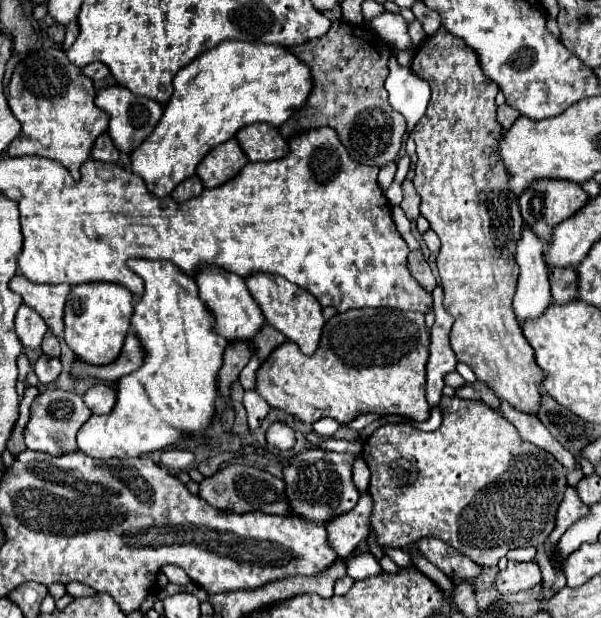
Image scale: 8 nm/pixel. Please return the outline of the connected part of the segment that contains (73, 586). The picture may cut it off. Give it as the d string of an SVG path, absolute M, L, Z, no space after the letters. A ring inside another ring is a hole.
M72 581L66 585L66 591L72 595L72 597L92 597L96 595L96 591L92 587L86 587L84 583L78 583L78 581Z

